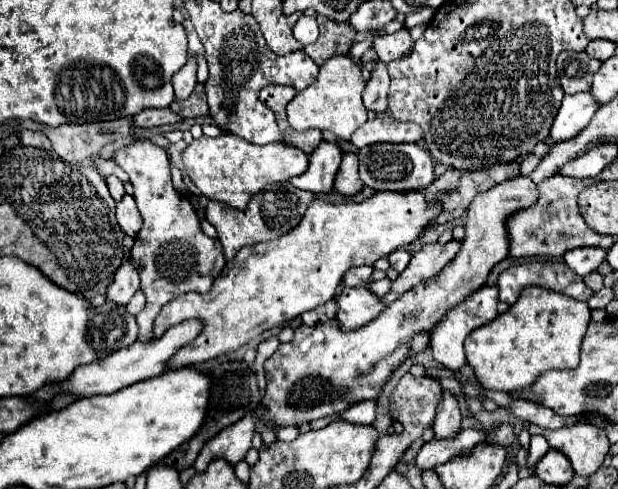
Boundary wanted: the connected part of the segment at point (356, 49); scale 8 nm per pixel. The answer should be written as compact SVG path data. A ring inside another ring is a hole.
M376 34L374 37L371 37L370 39L366 39L362 42L353 44L349 50L349 56L354 61L359 61L363 54L371 47L374 39L381 35L383 36L384 34Z

